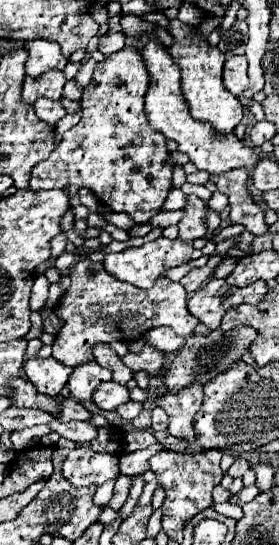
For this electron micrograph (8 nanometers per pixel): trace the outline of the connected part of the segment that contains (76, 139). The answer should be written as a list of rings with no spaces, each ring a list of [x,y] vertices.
[[[126,45],[124,49],[108,55],[96,65],[90,83],[82,91],[82,119],[76,127],[64,133],[64,139],[50,153],[50,157],[32,169],[30,189],[62,189],[66,185],[88,187],[100,203],[104,203],[114,213],[126,213],[136,223],[146,223],[152,215],[162,209],[166,195],[172,189],[172,169],[174,161],[166,149],[166,137],[160,131],[152,131],[144,113],[144,95],[148,89],[148,69],[136,45]]]

